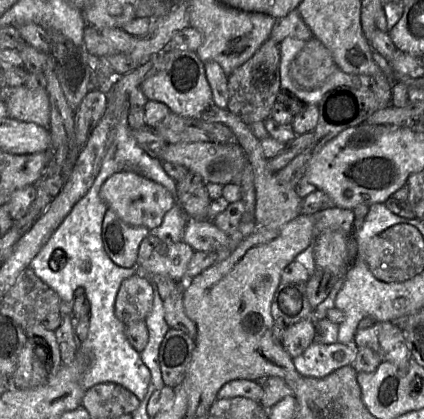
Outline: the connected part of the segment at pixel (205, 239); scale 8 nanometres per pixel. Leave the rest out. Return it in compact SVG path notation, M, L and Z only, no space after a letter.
M189 218L183 241L195 251L219 251L228 247L230 236L220 230L210 219Z

